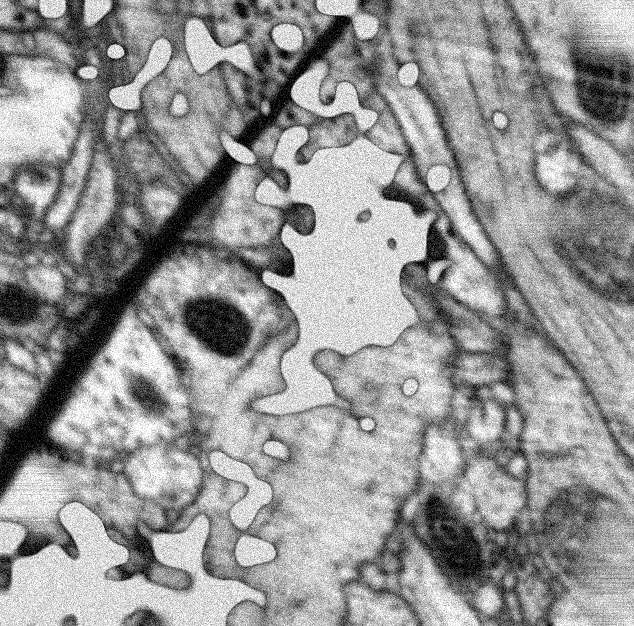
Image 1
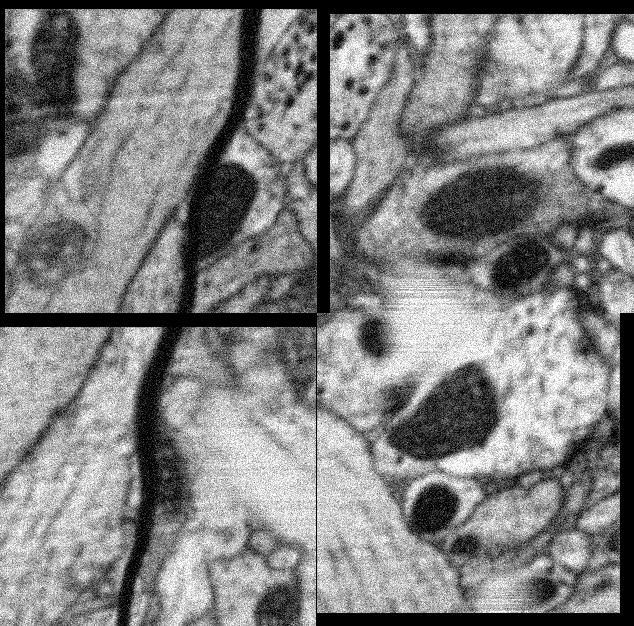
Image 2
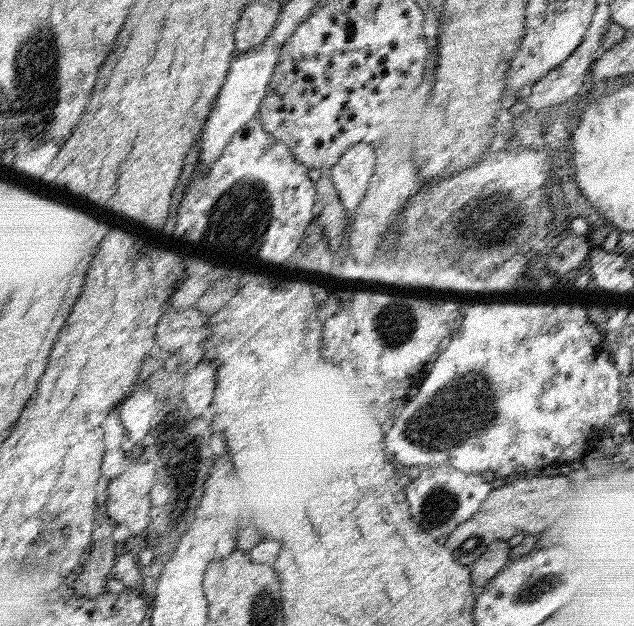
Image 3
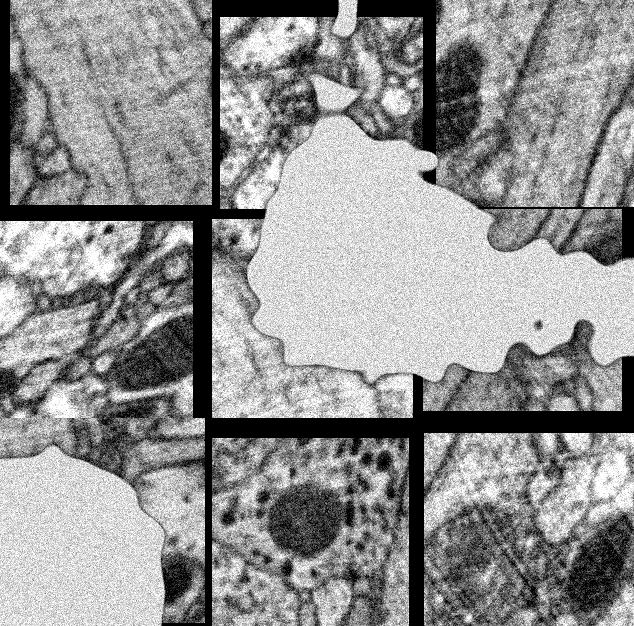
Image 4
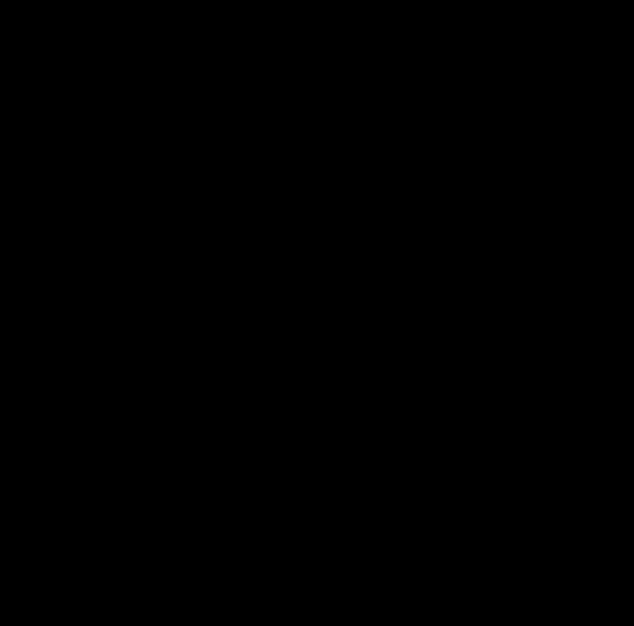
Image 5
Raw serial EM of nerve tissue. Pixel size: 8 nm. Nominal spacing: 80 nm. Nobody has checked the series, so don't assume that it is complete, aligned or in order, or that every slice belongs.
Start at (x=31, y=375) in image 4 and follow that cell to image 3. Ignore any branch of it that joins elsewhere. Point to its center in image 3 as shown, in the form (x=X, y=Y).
(x=482, y=570)

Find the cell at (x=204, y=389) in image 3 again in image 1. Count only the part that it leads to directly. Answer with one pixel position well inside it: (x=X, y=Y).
(x=441, y=465)

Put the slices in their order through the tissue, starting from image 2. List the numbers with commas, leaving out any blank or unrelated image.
2, 3, 1, 4

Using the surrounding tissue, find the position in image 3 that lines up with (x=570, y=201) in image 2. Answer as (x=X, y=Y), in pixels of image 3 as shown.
(x=572, y=223)

